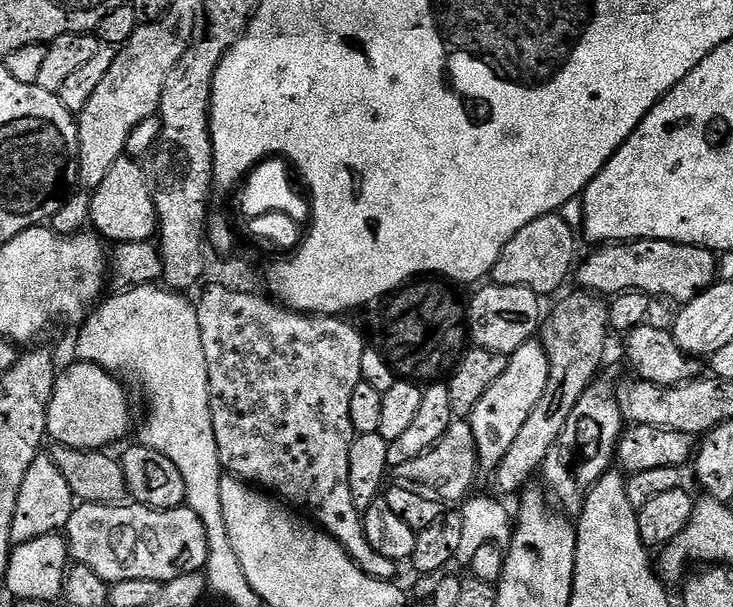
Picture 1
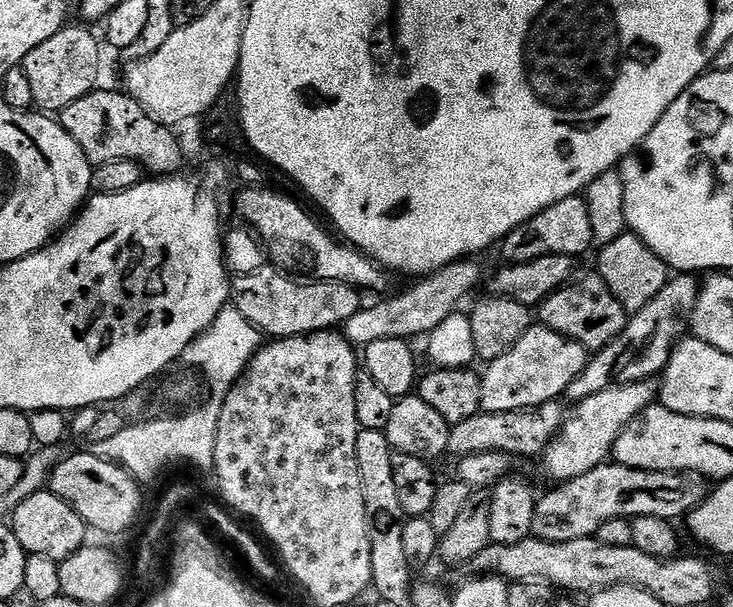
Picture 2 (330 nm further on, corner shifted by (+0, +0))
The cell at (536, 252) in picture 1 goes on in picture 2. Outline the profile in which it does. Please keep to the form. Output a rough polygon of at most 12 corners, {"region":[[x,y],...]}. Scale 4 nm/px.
{"region":[[583,195],[562,198],[502,241],[504,260],[580,258],[594,248]]}

